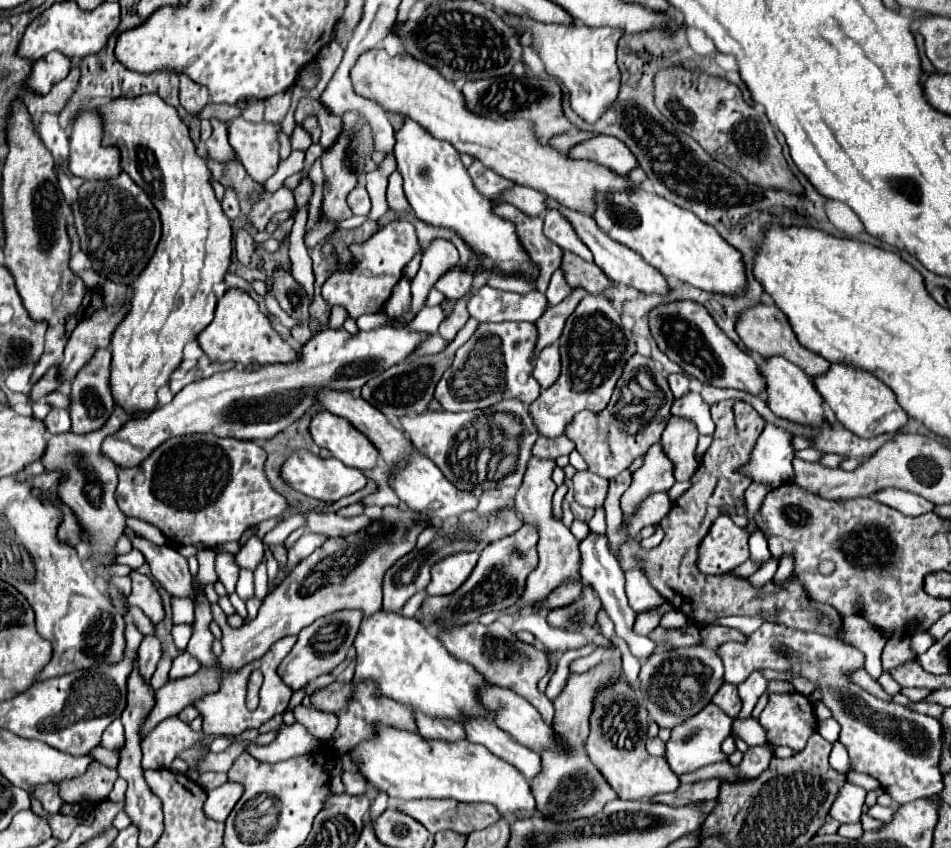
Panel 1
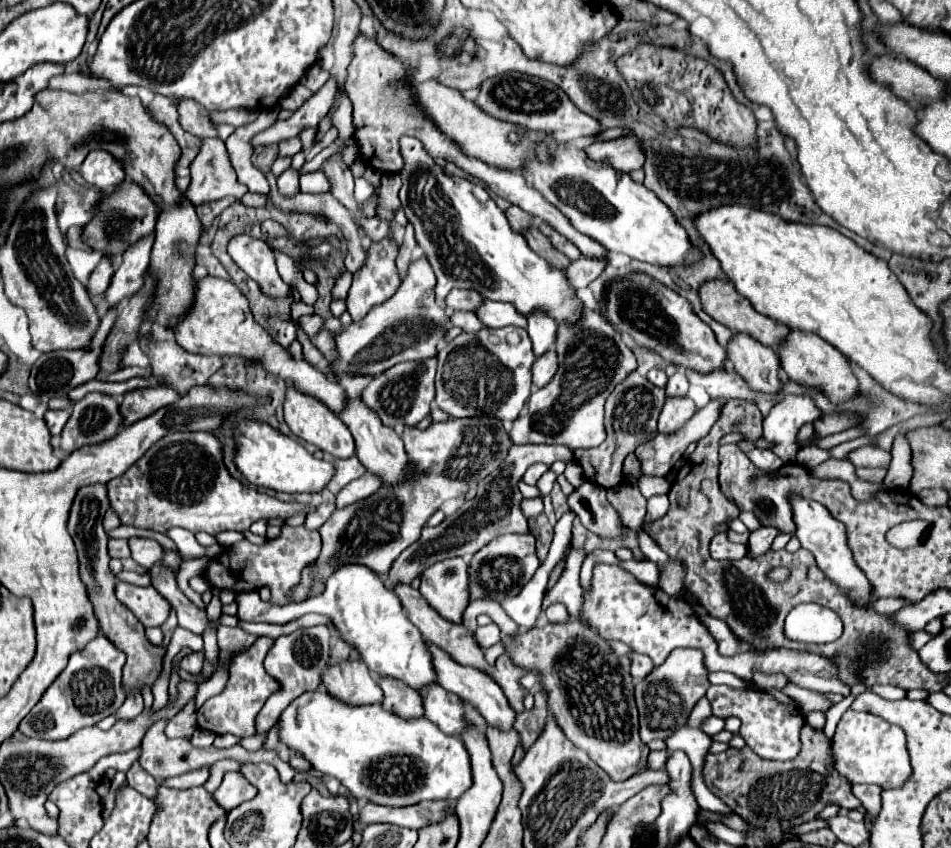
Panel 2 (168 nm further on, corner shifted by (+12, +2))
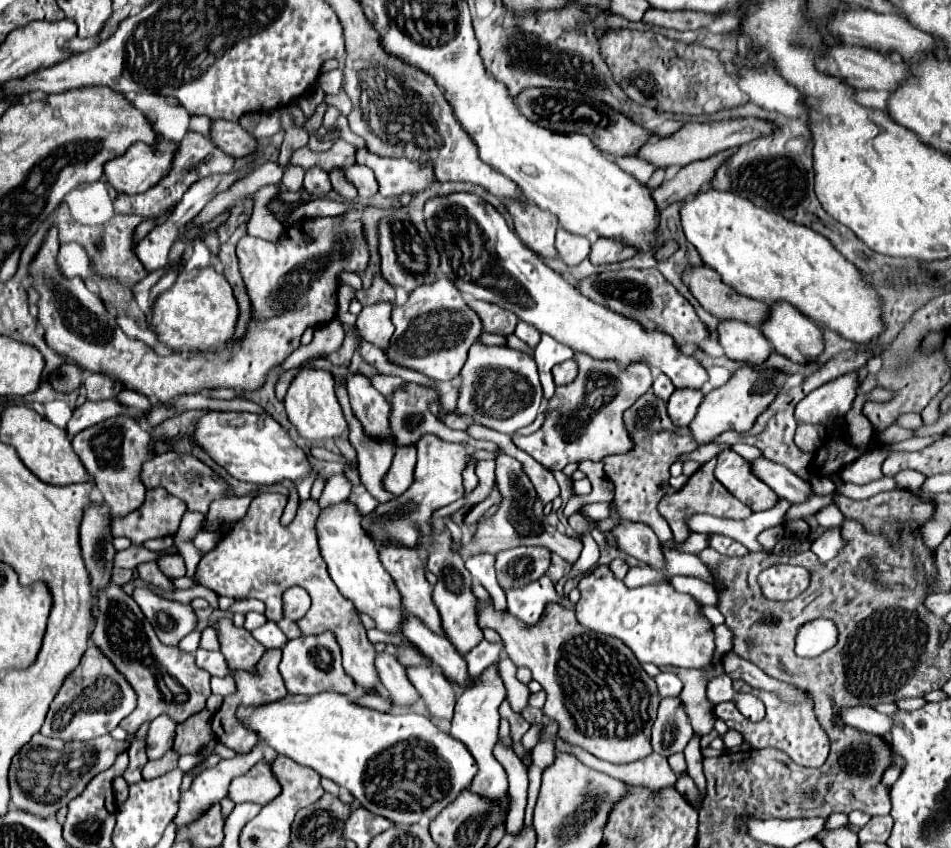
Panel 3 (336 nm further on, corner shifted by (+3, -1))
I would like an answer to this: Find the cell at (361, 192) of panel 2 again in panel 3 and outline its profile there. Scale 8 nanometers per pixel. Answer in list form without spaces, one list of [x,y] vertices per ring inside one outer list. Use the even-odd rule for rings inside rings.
[[[367,149],[357,151],[357,161],[369,165],[375,171],[379,183],[379,195],[395,197],[401,193],[421,193],[435,179],[431,165],[417,165],[409,159],[387,159],[379,157]]]

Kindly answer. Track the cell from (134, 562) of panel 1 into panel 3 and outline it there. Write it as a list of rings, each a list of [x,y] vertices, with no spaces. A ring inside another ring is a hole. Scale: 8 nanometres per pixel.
[[[151,489],[147,491],[147,497],[139,509],[125,515],[123,519],[113,519],[113,535],[115,537],[127,537],[131,545],[143,545],[149,539],[175,535],[181,523],[181,517],[185,513],[185,503],[181,499],[175,499],[173,495],[167,495],[163,489]]]

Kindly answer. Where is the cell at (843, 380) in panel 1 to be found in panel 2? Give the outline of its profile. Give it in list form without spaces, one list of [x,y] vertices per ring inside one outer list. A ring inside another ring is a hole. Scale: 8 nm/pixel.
[[[790,330],[784,342],[776,346],[776,354],[780,358],[780,366],[786,370],[788,378],[802,382],[806,386],[822,388],[834,404],[850,400],[858,390],[858,378],[850,370],[846,356],[842,356],[832,344],[826,344],[820,336],[814,336],[810,332],[794,332]]]

